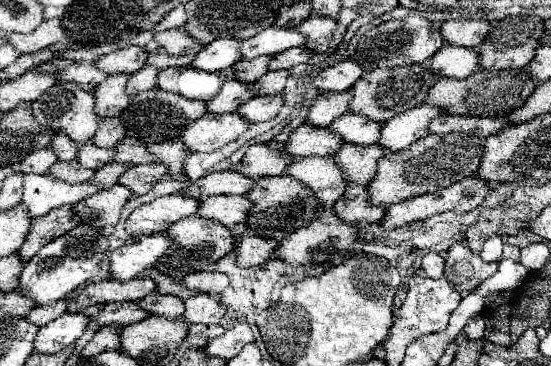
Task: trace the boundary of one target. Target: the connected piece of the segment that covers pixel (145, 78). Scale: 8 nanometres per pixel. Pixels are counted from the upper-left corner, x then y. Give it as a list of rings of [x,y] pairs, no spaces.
[[[145,65],[141,71],[129,75],[127,93],[129,93],[129,95],[135,95],[135,93],[141,93],[141,91],[145,91],[145,89],[157,87],[157,75],[159,75],[159,71],[161,71],[161,69],[157,69],[157,67]]]

